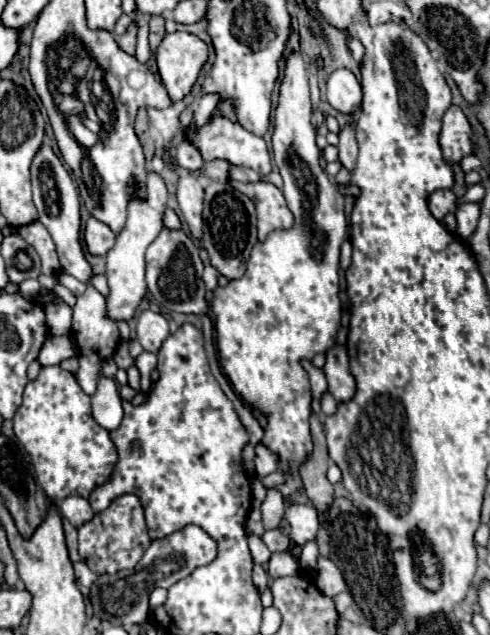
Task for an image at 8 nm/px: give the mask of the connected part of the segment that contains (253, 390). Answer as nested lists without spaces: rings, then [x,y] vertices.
[[[291,51],[285,59],[285,75],[279,85],[279,101],[275,107],[273,125],[273,159],[279,165],[283,177],[283,195],[287,207],[295,217],[295,225],[289,231],[273,231],[267,241],[257,243],[247,261],[247,271],[241,279],[229,281],[227,287],[217,287],[211,303],[215,315],[219,359],[225,375],[235,391],[251,405],[267,415],[267,427],[263,445],[279,455],[293,473],[311,453],[311,387],[307,371],[301,367],[301,359],[311,359],[317,353],[325,353],[337,343],[337,331],[341,325],[341,301],[339,301],[339,247],[347,237],[347,217],[343,211],[343,195],[329,181],[329,175],[319,165],[319,147],[315,145],[315,127],[311,125],[311,99],[307,83],[307,63],[299,51]]]

